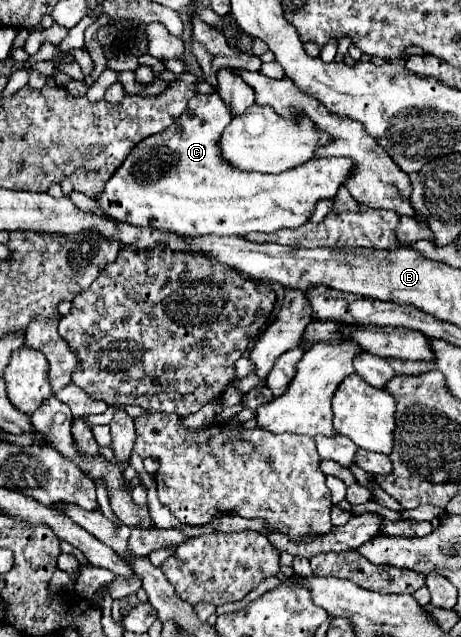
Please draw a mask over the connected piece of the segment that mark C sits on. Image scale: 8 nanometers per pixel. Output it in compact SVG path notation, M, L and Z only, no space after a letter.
M196 94L172 128L148 136L146 140L142 140L142 144L138 144L130 152L130 156L124 160L118 172L114 172L114 176L106 182L104 192L94 198L98 208L110 218L136 226L154 226L182 236L202 236L202 234L246 236L250 232L276 232L280 228L302 226L312 216L316 202L320 198L334 198L340 184L344 184L346 176L352 170L348 158L314 158L298 168L290 168L280 174L234 170L232 166L226 164L218 148L218 138L222 130L230 124L230 120L232 120L230 108L226 108L224 100L218 94L210 96Z

